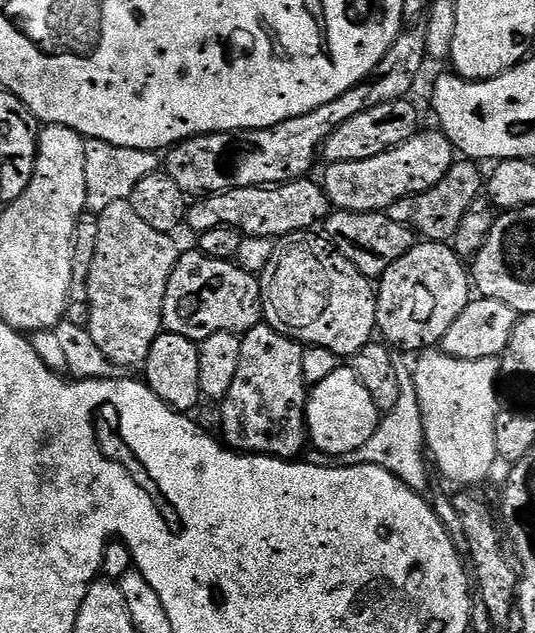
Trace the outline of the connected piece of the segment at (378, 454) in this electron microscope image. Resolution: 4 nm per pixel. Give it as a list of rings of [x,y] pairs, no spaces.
[[[403,359],[396,360],[397,379],[401,383],[401,395],[397,398],[397,404],[393,411],[382,414],[378,427],[369,435],[369,440],[357,451],[346,453],[337,458],[340,466],[345,465],[372,465],[389,471],[405,487],[409,487],[420,495],[426,494],[431,485],[431,473],[429,468],[429,454],[427,452],[427,440],[423,430],[421,419],[421,403],[417,399],[417,387],[415,386],[415,371],[410,364]]]

